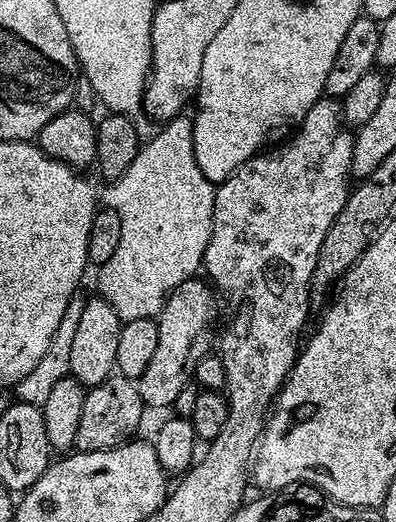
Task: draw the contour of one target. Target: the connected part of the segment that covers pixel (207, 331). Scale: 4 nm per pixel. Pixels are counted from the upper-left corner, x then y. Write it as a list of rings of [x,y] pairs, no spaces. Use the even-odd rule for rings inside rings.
[[[199,276],[189,277],[182,283],[173,286],[163,309],[157,316],[158,343],[155,344],[150,370],[161,369],[162,377],[156,385],[156,393],[147,392],[145,394],[145,402],[149,406],[162,407],[175,404],[179,392],[191,382],[198,363],[213,348],[214,335],[213,337],[211,335],[211,324],[218,313],[217,300],[219,298],[207,280],[204,280],[202,287],[196,291],[194,285],[198,285],[199,278]]]

